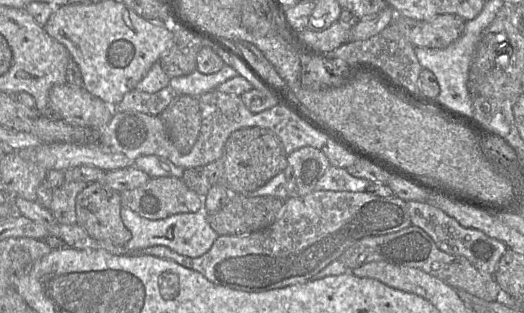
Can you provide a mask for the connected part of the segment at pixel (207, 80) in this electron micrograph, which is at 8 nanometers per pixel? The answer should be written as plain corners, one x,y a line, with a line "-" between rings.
224,65
218,72
213,74
202,74
198,70
194,70
188,75
170,78
169,86
177,95
199,97
215,90
218,85
237,75
239,74
235,69

